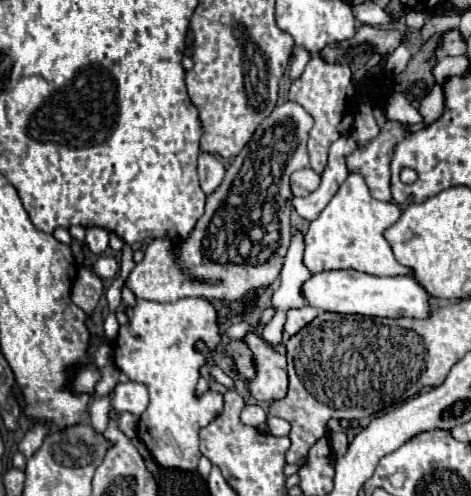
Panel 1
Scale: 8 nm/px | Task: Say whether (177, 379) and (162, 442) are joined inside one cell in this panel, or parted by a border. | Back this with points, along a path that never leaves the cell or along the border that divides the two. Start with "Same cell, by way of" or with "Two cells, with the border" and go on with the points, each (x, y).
Same cell, by way of (164, 397)

